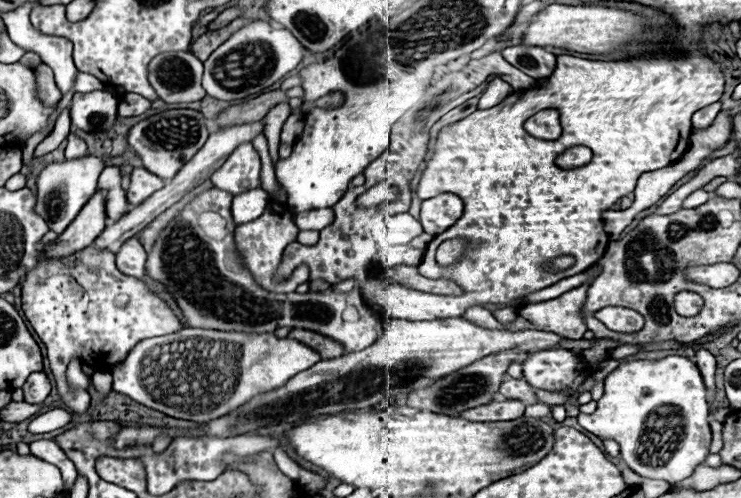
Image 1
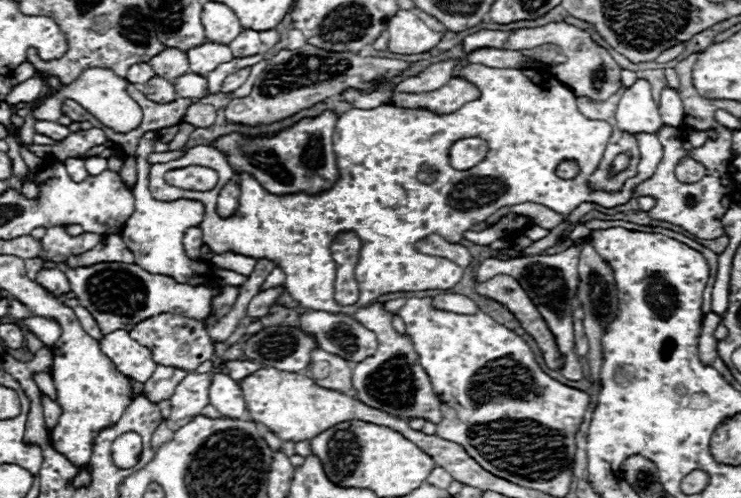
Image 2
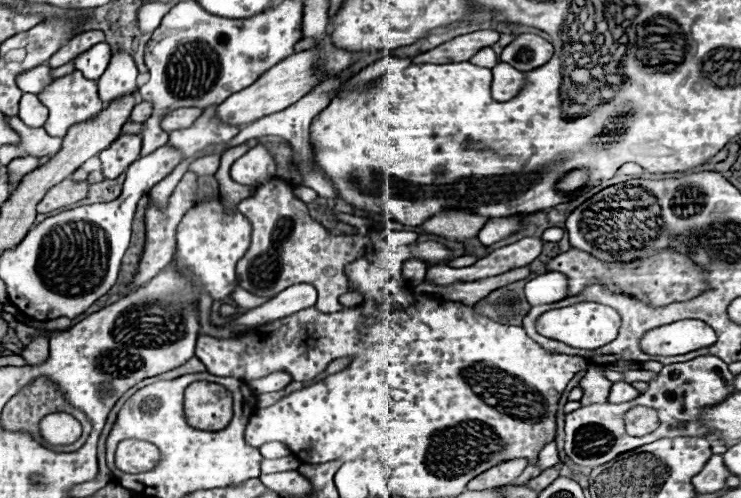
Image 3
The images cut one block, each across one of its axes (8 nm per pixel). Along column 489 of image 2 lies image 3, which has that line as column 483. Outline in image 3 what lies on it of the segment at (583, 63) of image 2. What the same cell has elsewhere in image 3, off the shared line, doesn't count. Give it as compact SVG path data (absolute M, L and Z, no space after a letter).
M478 30L470 34L456 36L450 42L444 42L424 54L418 54L412 58L412 64L424 64L424 62L438 62L438 64L448 64L448 62L464 62L470 60L480 48L492 46L498 42L498 32L494 30Z

